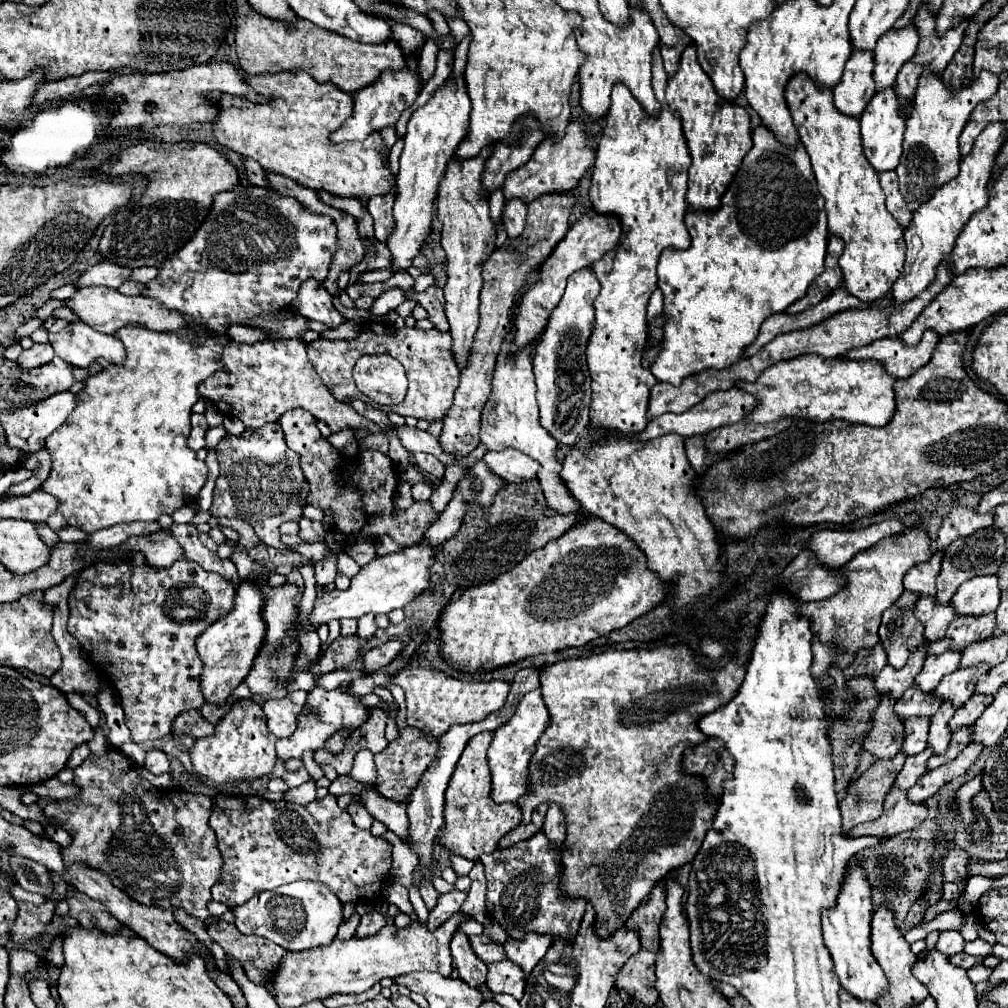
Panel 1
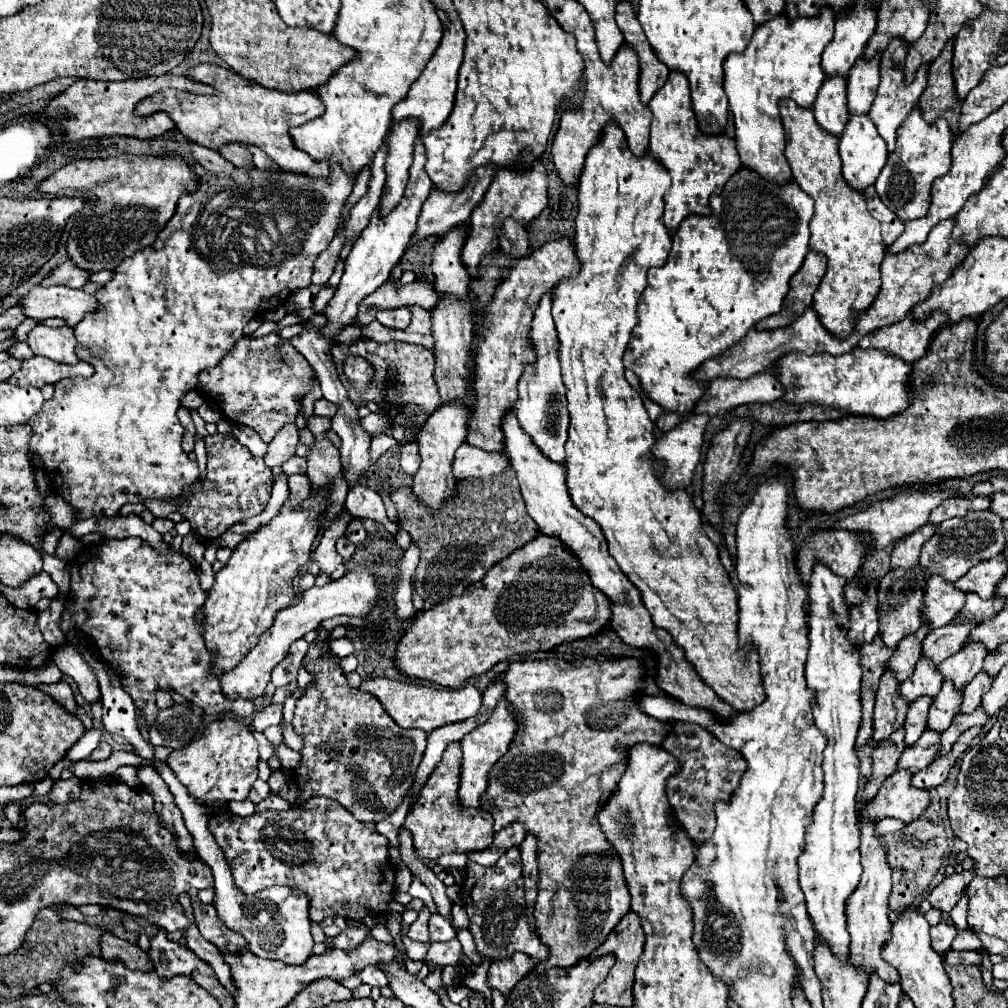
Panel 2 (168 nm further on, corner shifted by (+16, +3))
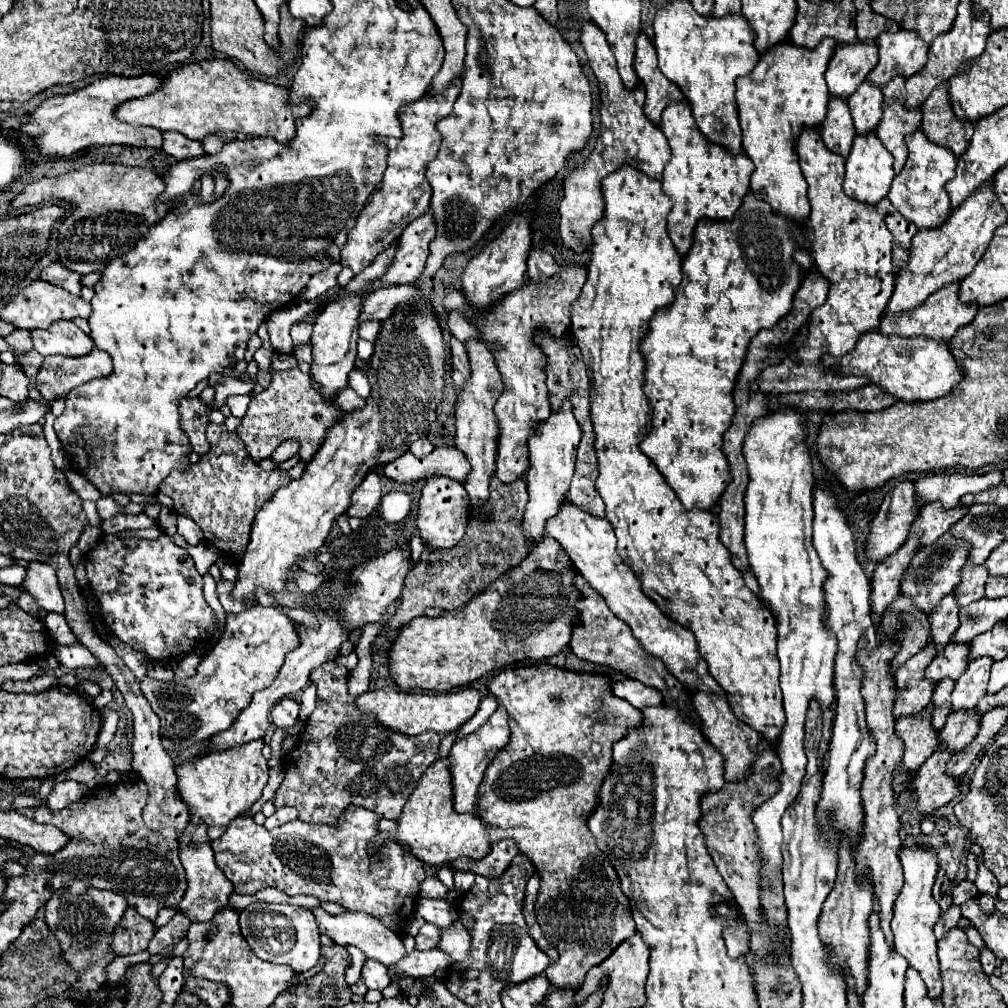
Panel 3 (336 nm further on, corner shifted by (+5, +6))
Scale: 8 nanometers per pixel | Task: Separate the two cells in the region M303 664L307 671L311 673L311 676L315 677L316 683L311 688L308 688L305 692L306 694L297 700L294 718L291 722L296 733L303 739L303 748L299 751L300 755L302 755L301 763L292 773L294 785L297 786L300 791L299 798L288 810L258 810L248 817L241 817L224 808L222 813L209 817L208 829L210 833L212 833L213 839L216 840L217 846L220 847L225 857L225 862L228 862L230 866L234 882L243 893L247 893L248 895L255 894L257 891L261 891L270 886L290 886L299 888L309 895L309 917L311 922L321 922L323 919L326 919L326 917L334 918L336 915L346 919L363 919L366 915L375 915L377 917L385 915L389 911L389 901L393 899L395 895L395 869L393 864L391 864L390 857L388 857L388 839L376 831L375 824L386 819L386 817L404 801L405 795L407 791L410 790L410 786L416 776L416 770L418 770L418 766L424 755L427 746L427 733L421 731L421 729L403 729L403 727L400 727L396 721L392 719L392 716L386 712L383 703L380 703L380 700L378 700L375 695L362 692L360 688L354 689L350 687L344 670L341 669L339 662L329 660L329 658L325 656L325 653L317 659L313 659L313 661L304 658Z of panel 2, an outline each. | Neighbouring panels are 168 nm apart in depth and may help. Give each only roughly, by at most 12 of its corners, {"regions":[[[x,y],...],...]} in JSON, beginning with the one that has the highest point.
{"regions":[[[325,653],[291,722],[294,805],[377,824],[404,801],[427,733],[400,727]],[[317,795],[208,829],[243,893],[309,895],[311,922],[378,917],[388,839]]]}

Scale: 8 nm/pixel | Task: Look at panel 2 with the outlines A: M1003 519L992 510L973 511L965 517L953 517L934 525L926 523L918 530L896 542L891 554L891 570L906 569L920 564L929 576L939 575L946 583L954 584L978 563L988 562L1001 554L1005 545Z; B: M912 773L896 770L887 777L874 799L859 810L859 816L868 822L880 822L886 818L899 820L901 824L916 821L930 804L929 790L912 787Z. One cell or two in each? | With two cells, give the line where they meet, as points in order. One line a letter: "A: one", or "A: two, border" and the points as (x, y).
A: two, border (936, 526), (931, 536), (921, 547), (919, 563)
B: one

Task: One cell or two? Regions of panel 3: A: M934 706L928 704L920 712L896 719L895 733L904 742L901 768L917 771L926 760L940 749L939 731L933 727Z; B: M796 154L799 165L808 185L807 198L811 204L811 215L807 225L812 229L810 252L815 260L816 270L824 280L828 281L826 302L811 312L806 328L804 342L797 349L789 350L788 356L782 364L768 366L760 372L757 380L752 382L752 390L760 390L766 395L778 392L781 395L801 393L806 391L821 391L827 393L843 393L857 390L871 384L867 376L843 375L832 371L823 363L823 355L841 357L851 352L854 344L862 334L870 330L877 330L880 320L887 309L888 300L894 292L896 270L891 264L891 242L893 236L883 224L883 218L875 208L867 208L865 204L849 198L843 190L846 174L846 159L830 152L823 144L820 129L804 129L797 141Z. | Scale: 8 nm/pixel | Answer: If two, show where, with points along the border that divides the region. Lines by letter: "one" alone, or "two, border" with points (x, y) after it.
A: one
B: one

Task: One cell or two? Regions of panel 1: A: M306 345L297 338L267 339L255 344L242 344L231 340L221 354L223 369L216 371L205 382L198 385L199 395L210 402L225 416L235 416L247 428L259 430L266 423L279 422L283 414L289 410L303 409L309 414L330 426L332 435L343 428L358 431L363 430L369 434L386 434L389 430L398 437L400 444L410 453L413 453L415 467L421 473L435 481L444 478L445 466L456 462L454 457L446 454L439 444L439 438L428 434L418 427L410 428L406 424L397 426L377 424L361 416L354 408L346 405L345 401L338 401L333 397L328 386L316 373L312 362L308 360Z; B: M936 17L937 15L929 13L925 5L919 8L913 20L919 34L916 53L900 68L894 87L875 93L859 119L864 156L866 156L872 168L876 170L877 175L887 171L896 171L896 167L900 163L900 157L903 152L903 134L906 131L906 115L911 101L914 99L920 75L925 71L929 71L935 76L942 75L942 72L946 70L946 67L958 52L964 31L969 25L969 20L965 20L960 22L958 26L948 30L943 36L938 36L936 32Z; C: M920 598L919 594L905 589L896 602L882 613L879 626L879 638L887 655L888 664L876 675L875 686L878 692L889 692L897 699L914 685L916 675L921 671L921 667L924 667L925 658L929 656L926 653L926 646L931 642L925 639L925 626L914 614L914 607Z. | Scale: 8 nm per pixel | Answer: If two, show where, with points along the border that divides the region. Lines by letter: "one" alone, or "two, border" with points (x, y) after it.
A: two, border (413, 453), (430, 453), (444, 467)
B: two, border (894, 87), (893, 89), (899, 101), (898, 109), (905, 116)
C: two, border (924, 638), (907, 657), (905, 664), (899, 669), (888, 664)

